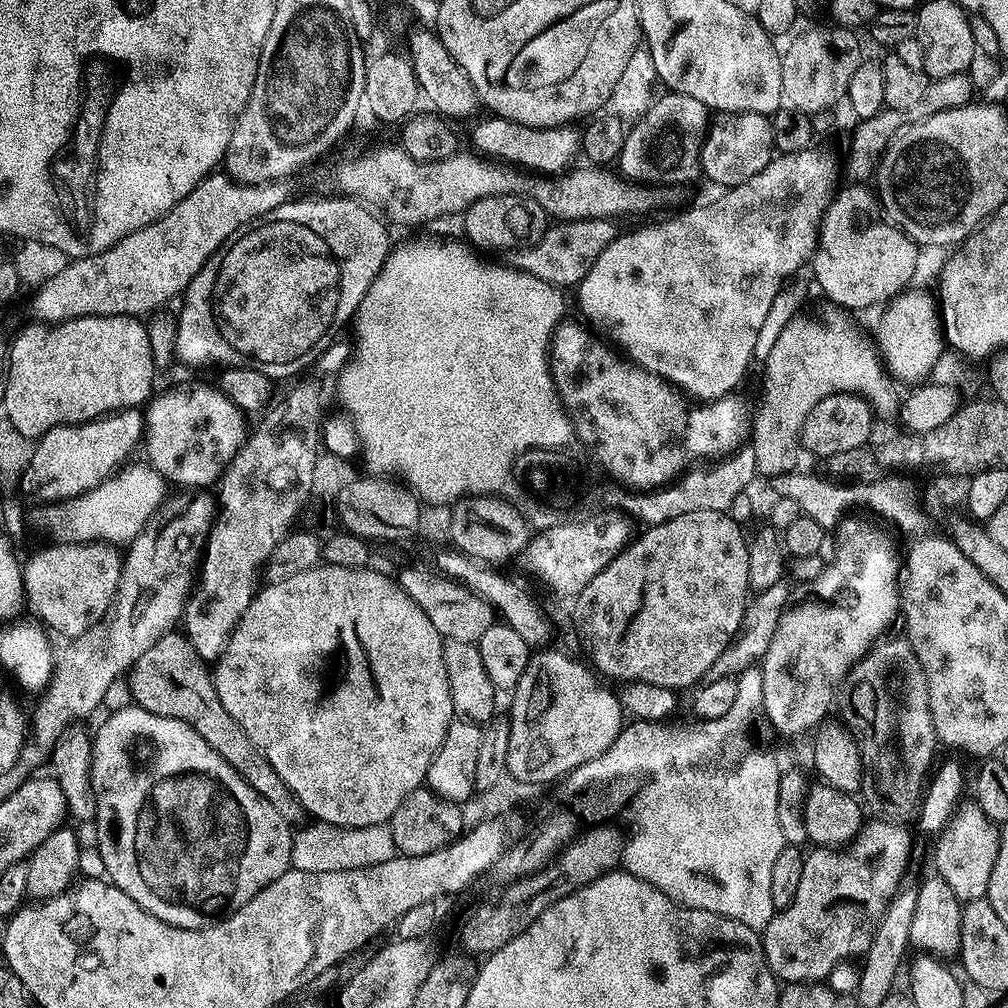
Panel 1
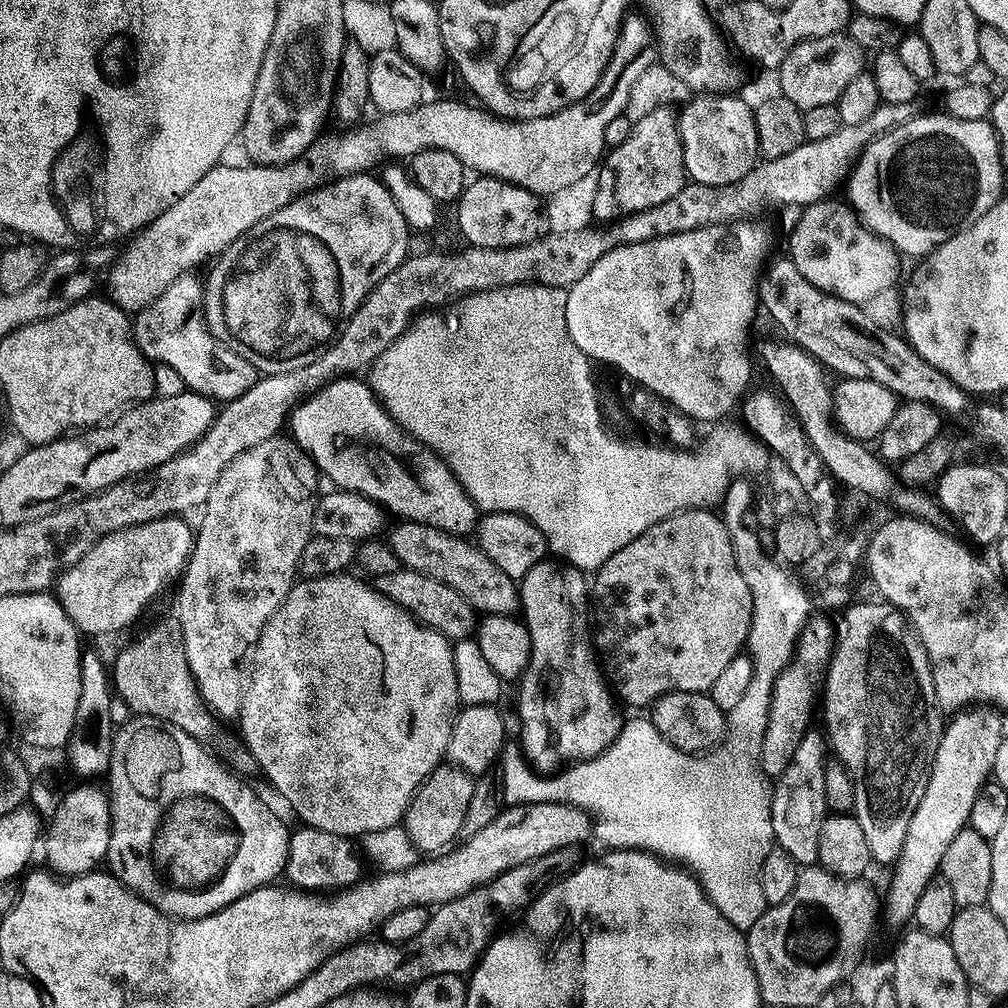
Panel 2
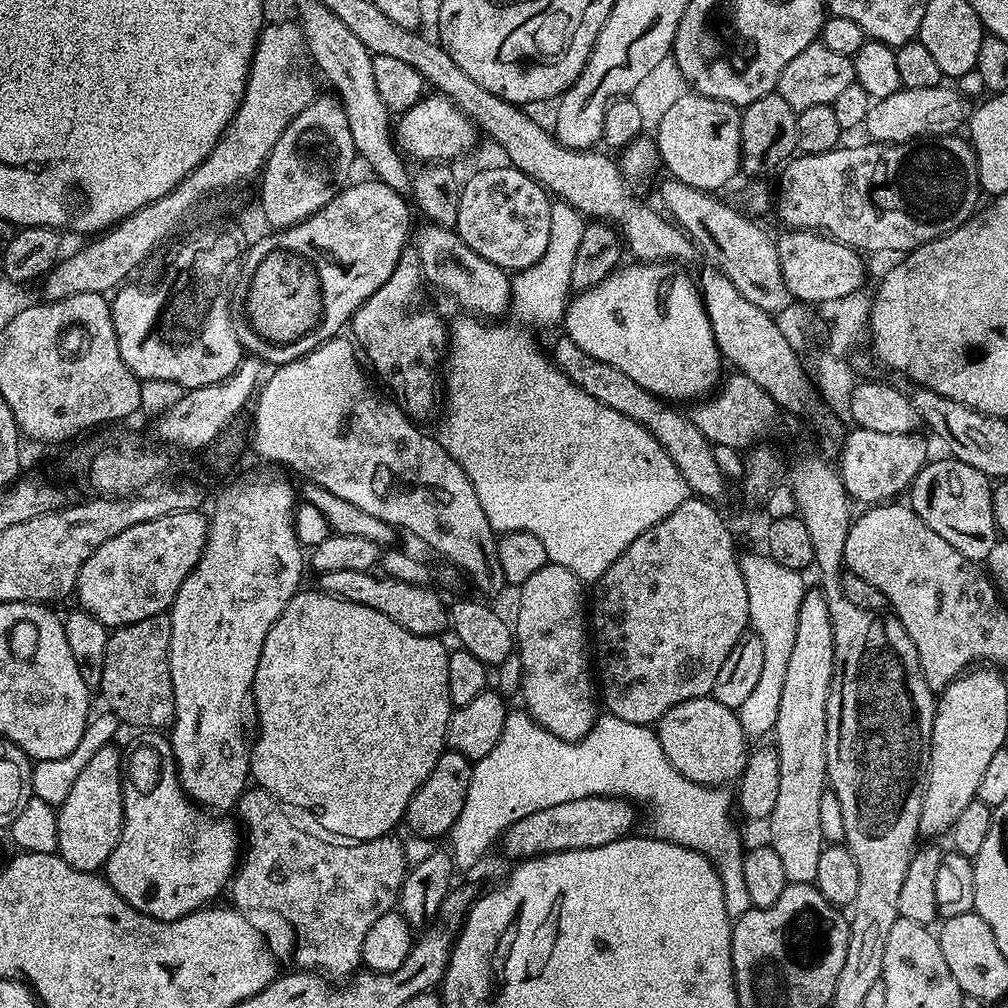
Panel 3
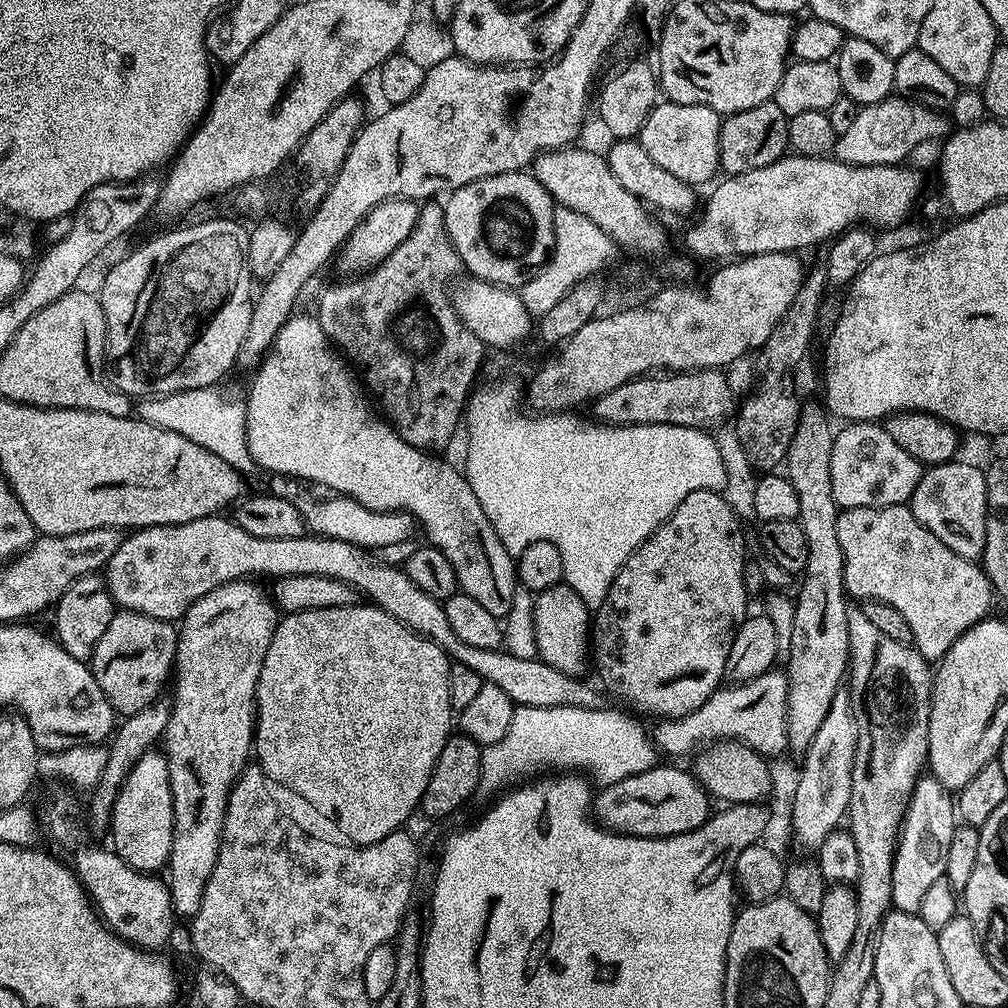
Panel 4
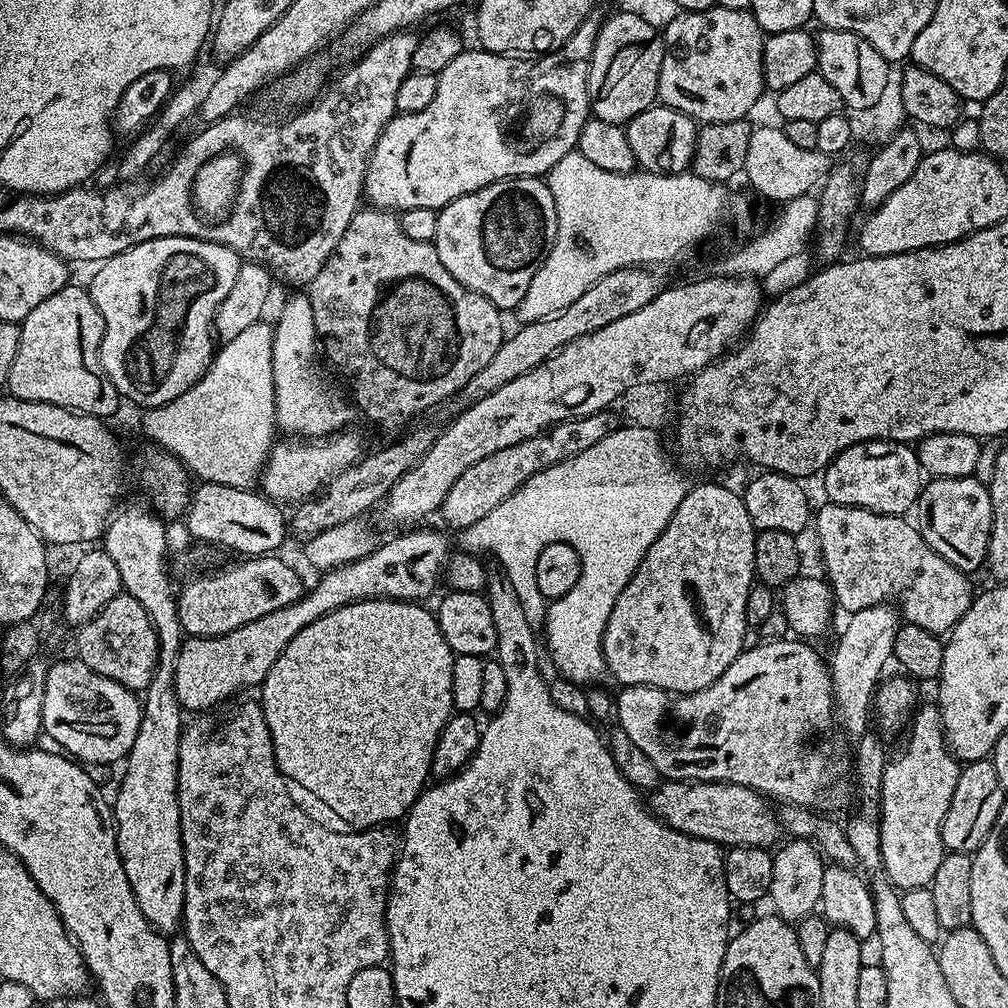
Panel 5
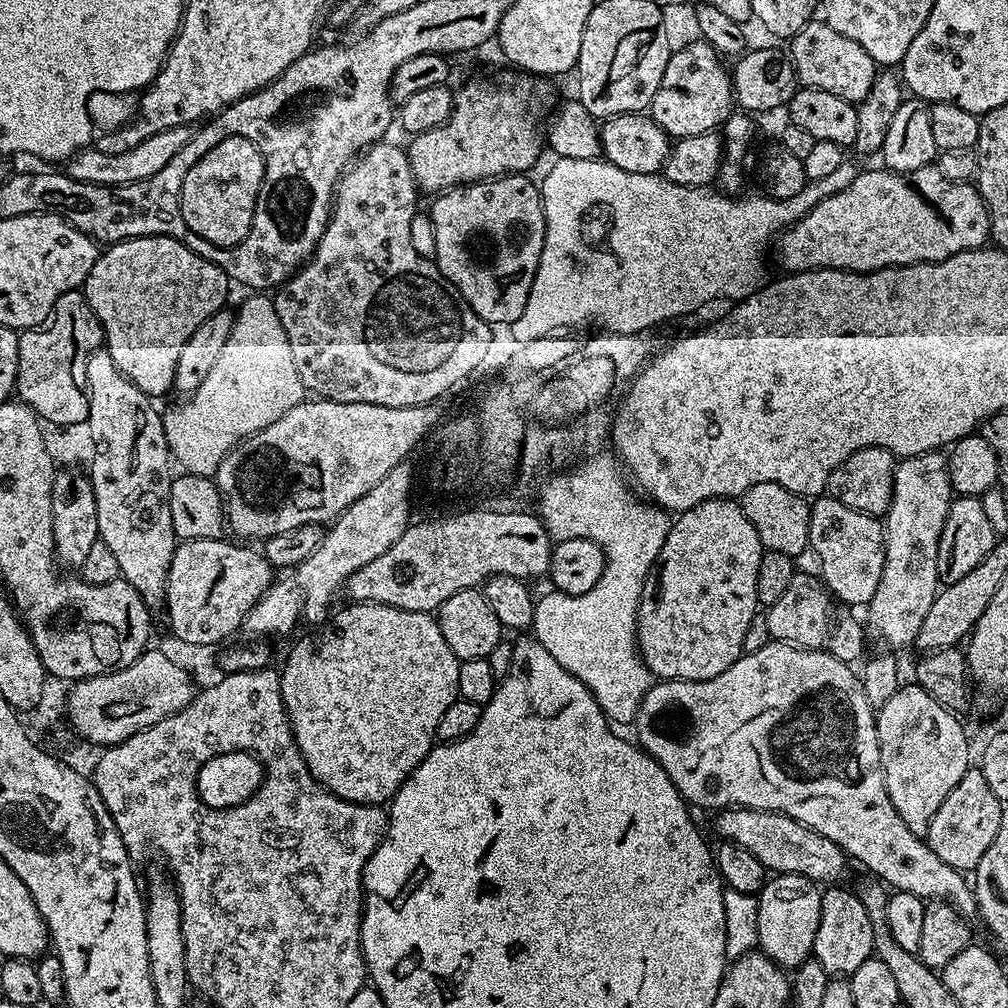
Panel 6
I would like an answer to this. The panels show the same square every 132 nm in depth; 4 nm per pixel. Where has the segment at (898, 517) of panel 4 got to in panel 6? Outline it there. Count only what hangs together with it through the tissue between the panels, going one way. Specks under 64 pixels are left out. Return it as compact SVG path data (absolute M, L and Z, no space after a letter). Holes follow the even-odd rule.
M821 494L810 504L810 538L811 551L816 551L816 560L820 563L818 575L824 581L824 587L837 601L844 604L860 604L866 606L874 598L874 590L878 590L878 578L882 578L884 565L884 526L875 516L867 516L861 512L850 510L833 496Z

